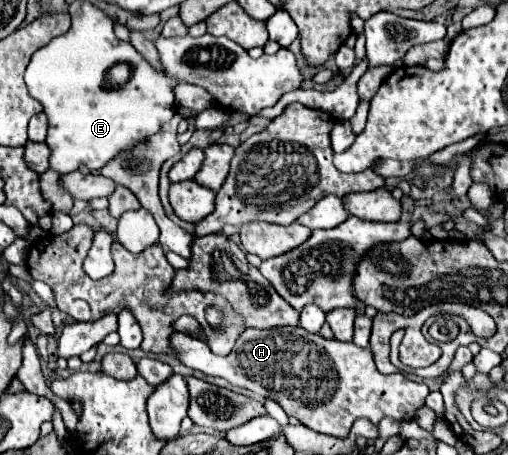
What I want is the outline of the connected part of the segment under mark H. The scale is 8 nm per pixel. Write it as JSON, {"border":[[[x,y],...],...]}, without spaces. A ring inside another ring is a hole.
{"border":[[[302,327],[246,329],[228,357],[214,355],[204,341],[188,337],[186,333],[172,335],[172,347],[184,365],[274,399],[288,417],[296,417],[316,433],[340,439],[348,437],[350,427],[358,417],[366,417],[376,425],[382,417],[410,421],[428,395],[424,383],[410,381],[402,373],[382,375],[376,369],[368,347],[362,349],[354,343],[324,339]]]}

